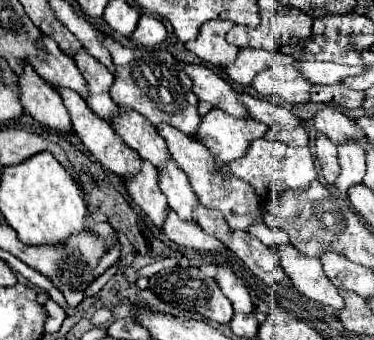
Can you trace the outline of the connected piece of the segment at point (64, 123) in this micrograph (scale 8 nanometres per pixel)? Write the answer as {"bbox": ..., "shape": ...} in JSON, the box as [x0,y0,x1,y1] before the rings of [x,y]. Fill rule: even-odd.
{"bbox":[18,66,72,132],"shape":[[[24,66],[22,74],[18,76],[18,86],[20,86],[18,94],[20,102],[34,120],[60,132],[72,130],[70,116],[68,110],[62,106],[60,94],[52,86],[46,86],[46,82],[38,78],[32,66]]]}

